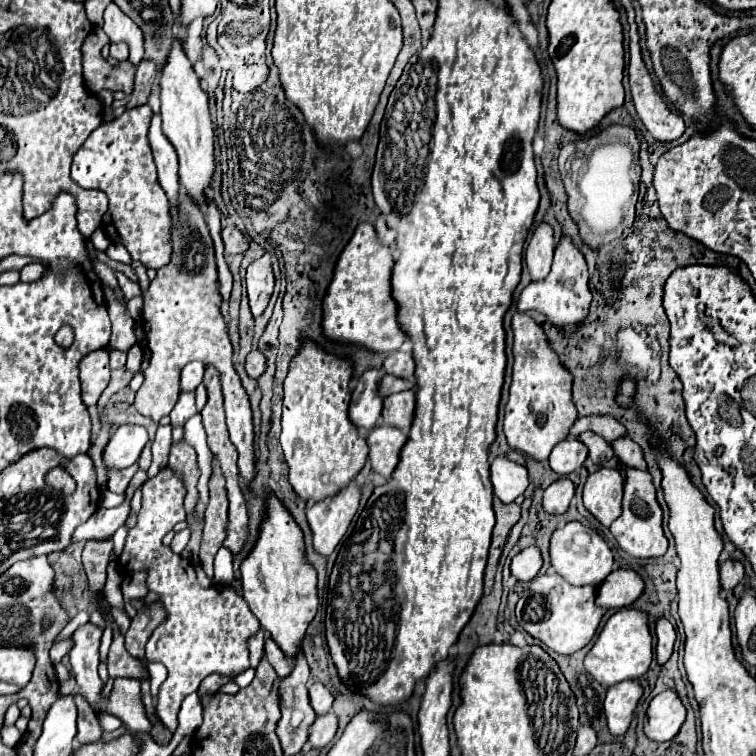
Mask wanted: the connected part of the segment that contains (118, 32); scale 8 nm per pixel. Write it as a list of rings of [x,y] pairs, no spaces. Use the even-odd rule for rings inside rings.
[[[110,3],[104,11],[104,33],[112,43],[126,43],[130,51],[134,49],[136,53],[130,53],[130,61],[134,65],[140,63],[144,57],[144,35],[116,3]]]

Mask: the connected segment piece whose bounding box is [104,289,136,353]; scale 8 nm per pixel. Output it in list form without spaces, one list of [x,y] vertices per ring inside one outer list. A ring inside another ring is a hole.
[[[106,289],[106,291],[104,291],[104,297],[106,297],[106,307],[108,307],[108,313],[110,313],[110,319],[112,319],[110,347],[128,353],[128,349],[130,349],[132,345],[136,345],[136,337],[134,337],[134,331],[132,331],[134,319],[128,315],[126,305],[114,299],[112,291]]]

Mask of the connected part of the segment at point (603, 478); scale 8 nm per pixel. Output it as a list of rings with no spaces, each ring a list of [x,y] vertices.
[[[602,467],[592,473],[584,485],[584,507],[604,527],[610,527],[622,513],[622,483],[618,469]]]

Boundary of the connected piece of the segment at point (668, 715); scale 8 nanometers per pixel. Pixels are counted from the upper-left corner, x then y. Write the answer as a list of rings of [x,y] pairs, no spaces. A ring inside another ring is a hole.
[[[664,691],[656,695],[646,711],[644,733],[650,741],[664,743],[670,741],[682,727],[686,709],[674,691]]]

